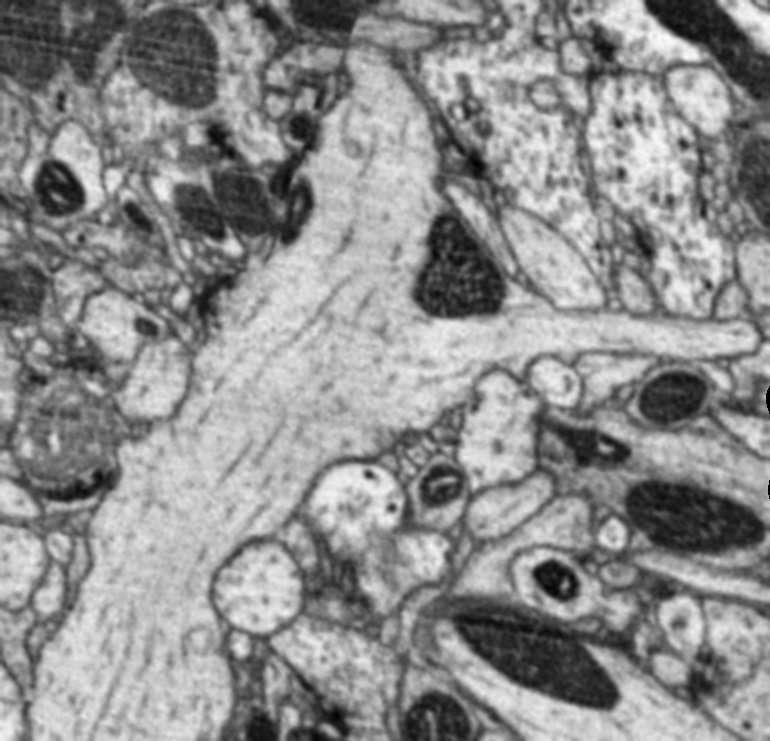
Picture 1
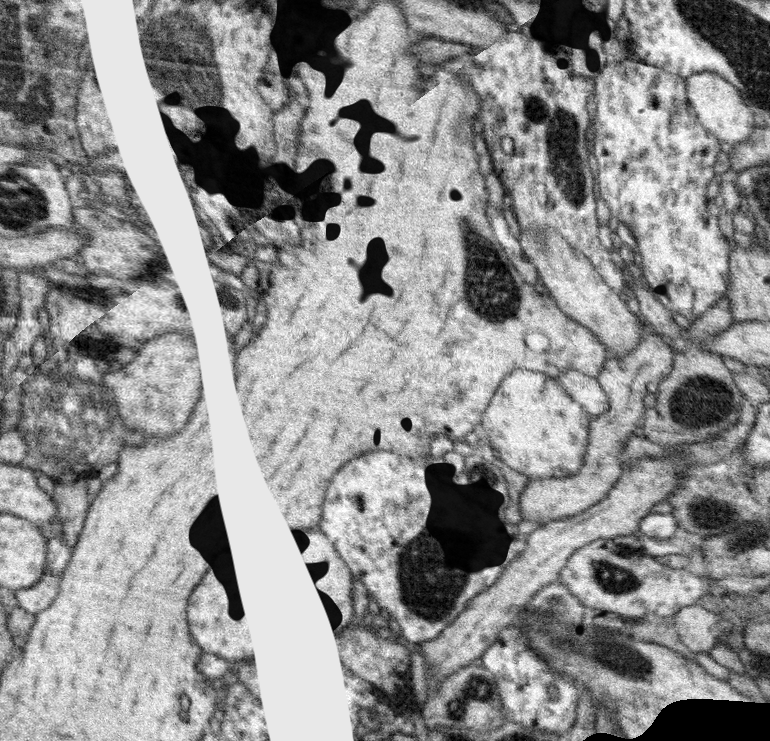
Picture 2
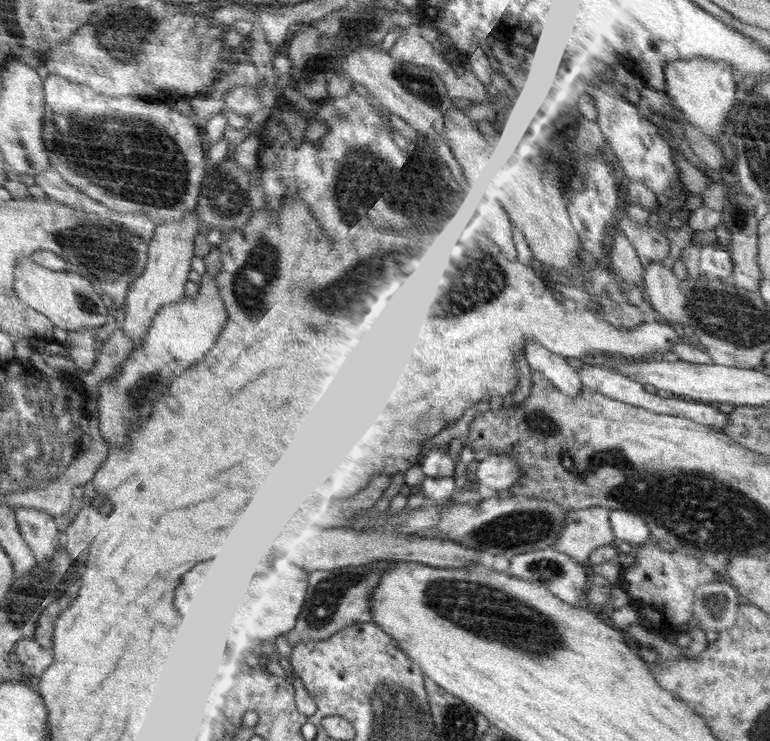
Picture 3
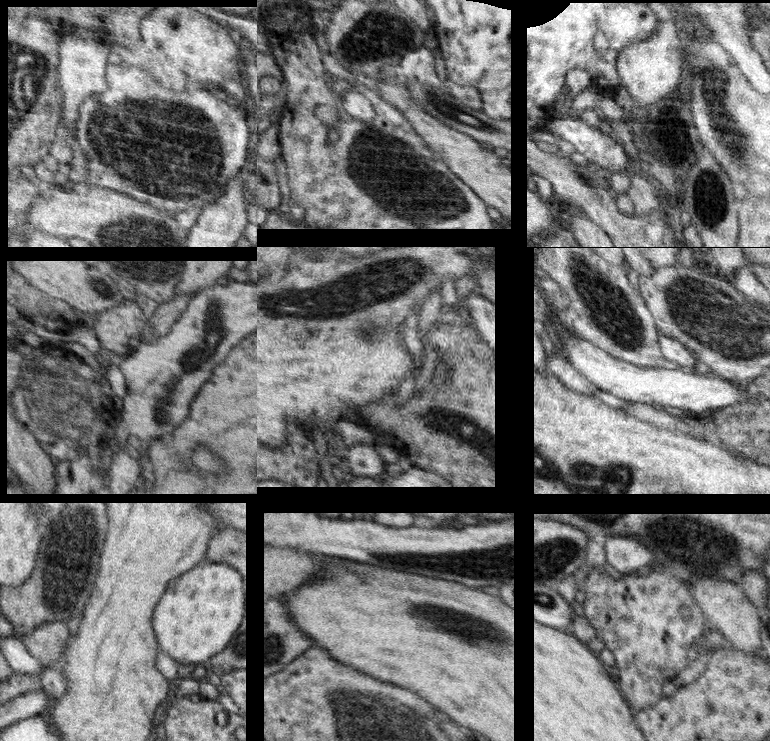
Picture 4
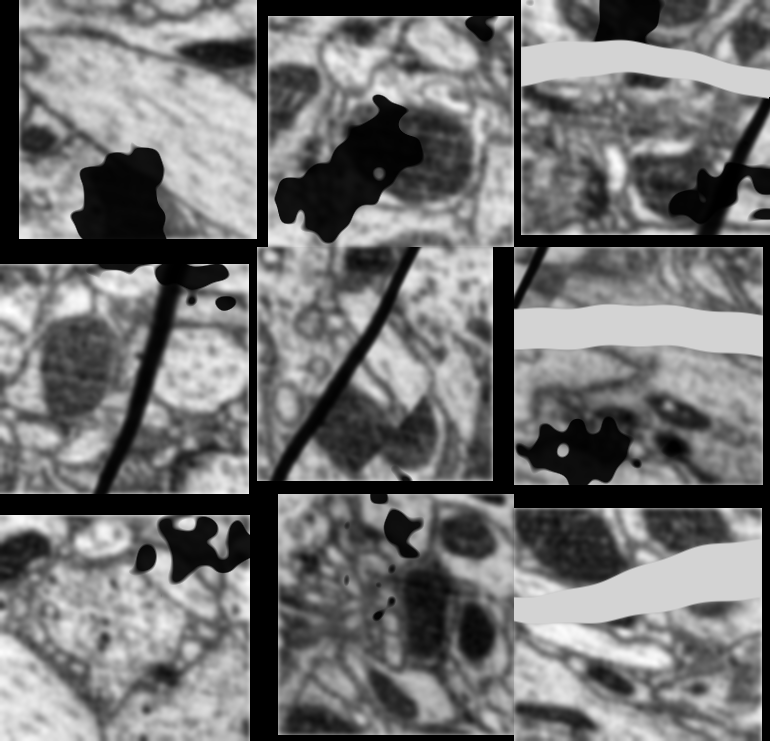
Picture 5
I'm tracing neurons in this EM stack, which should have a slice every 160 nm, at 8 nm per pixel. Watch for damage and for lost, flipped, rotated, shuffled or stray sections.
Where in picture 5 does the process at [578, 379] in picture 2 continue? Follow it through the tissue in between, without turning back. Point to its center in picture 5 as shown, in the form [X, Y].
[705, 273]

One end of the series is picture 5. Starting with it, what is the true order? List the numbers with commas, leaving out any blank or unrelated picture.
5, 4, 3, 1, 2

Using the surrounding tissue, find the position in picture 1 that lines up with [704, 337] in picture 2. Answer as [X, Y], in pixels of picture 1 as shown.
[700, 340]

